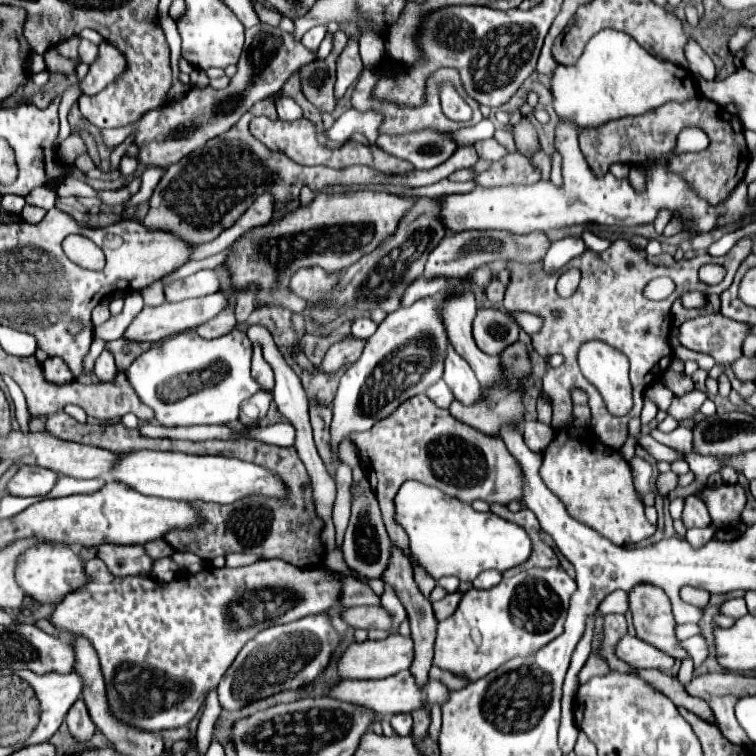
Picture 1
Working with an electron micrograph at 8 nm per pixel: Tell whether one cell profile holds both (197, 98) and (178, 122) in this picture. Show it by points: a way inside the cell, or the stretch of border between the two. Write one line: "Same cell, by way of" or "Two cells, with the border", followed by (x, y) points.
Same cell, by way of (190, 112)

